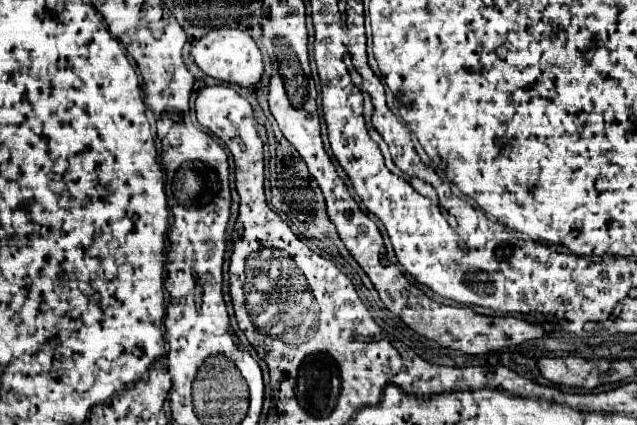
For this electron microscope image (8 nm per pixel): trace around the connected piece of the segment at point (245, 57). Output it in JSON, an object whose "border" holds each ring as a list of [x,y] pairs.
{"border":[[[223,27],[222,40],[219,37],[219,29],[209,31],[207,35],[203,35],[193,47],[191,47],[191,57],[197,63],[197,67],[207,73],[213,79],[225,81],[225,83],[237,83],[241,87],[249,87],[255,85],[261,75],[263,75],[263,59],[261,59],[261,51],[255,45],[255,41],[251,39],[248,33],[243,33],[240,29]]]}

